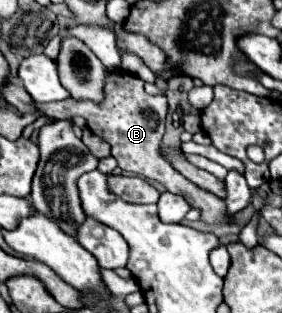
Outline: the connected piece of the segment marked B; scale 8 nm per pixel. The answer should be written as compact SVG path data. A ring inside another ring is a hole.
M112 72L106 78L106 98L100 104L94 102L78 102L74 98L66 98L62 102L50 102L50 104L38 104L40 112L52 118L70 118L70 114L80 114L88 120L88 128L106 140L112 146L112 156L118 160L118 166L124 172L132 172L138 176L144 176L148 180L156 180L166 186L168 192L184 196L190 206L202 210L202 220L212 224L212 222L222 222L226 214L224 202L214 196L206 194L204 188L198 188L196 184L190 184L180 172L176 172L162 156L160 156L160 140L164 134L164 120L168 112L168 98L166 94L150 96L144 90L144 82L128 72Z

